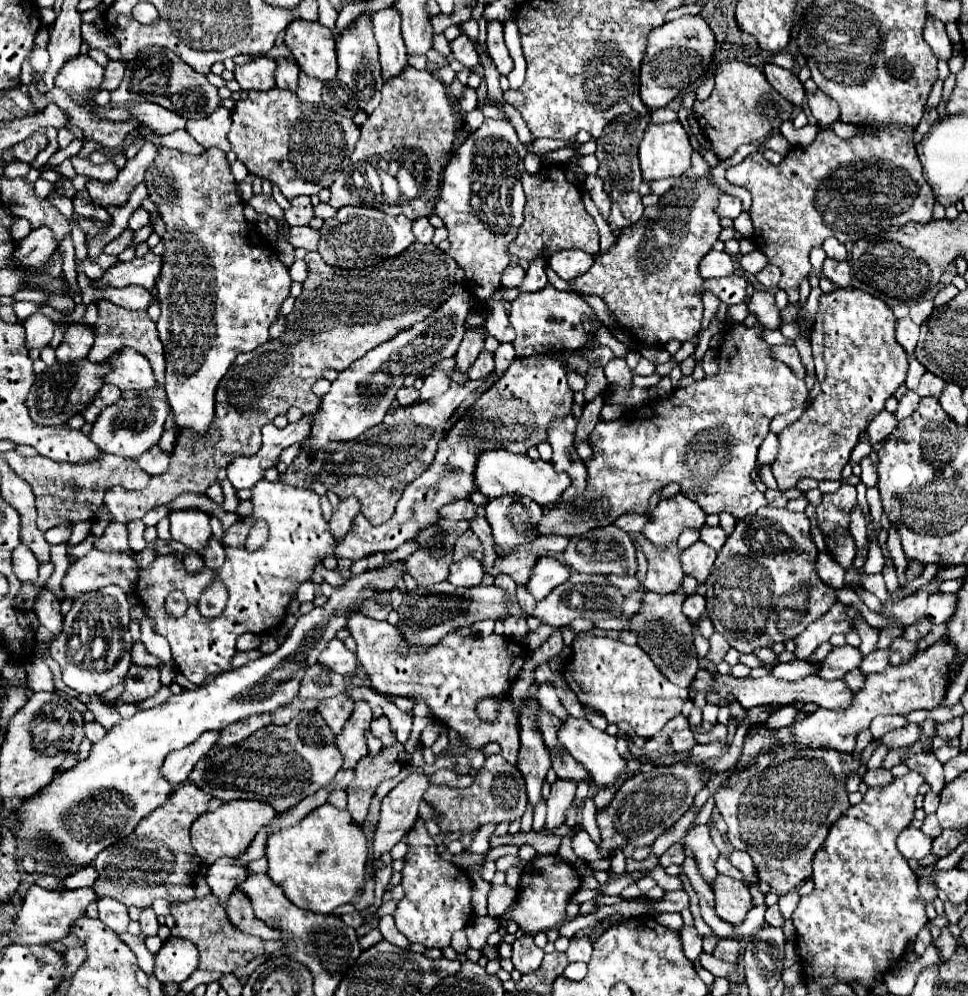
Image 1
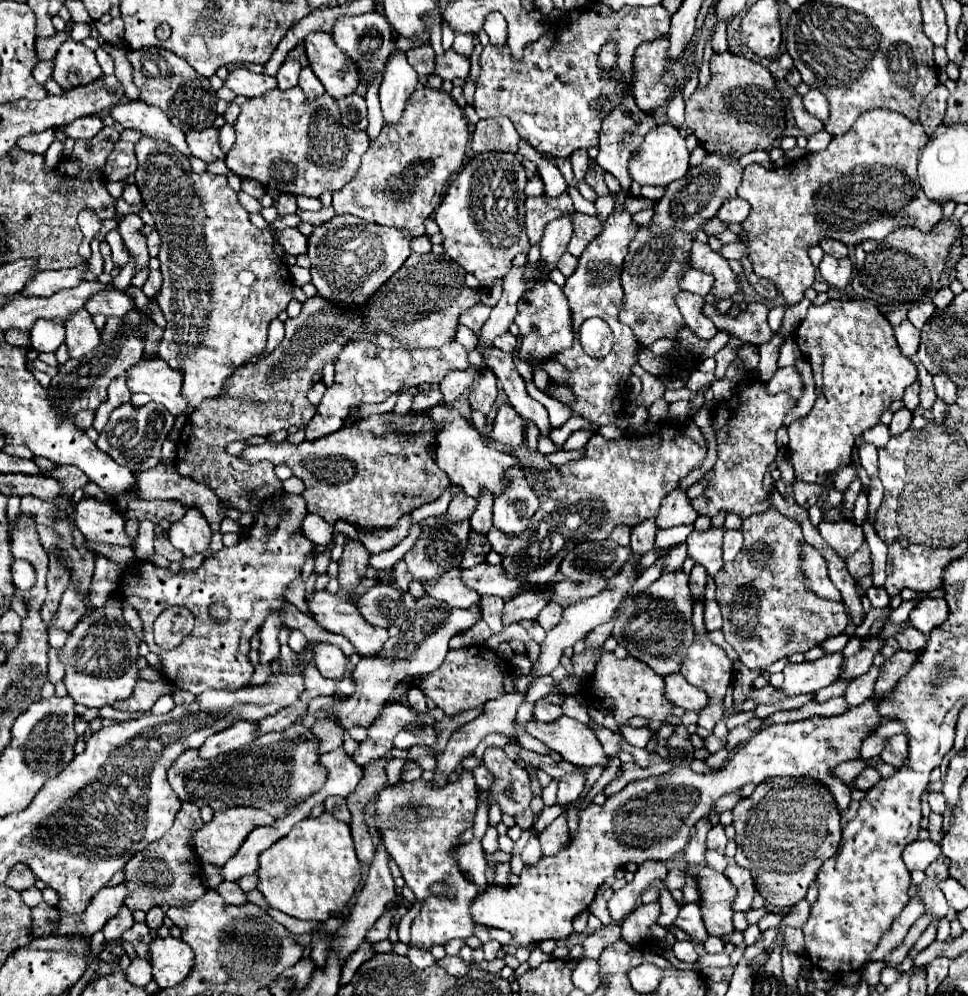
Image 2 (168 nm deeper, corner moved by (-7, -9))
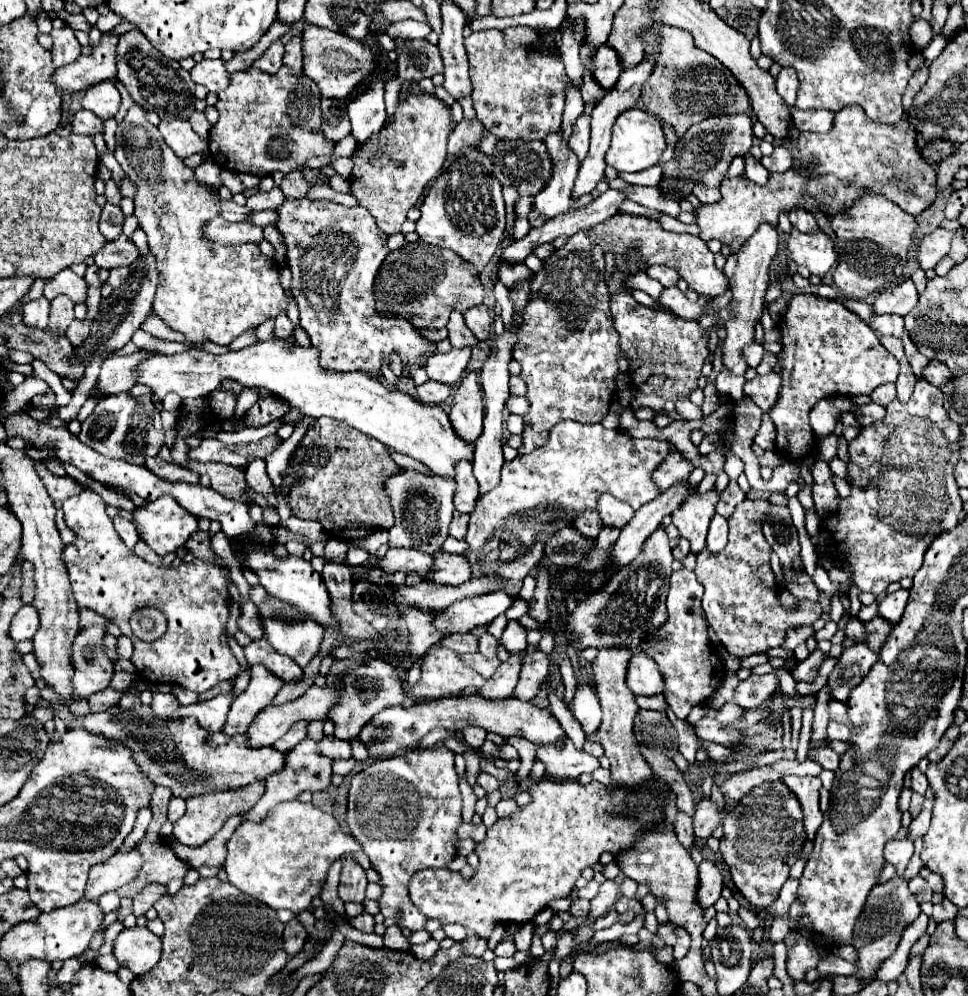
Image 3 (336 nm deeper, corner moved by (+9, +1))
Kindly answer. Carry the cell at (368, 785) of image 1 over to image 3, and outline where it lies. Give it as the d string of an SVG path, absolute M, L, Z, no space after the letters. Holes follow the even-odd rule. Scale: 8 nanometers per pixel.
M346 856L340 876L340 886L338 886L338 896L342 898L342 902L362 902L364 890L366 890L364 868L358 866L350 856Z

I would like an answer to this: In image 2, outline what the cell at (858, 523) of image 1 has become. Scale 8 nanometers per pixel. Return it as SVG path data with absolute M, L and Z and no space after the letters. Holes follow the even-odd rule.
M862 490L862 494L856 498L856 504L854 504L854 510L852 510L852 518L850 520L854 524L862 526L864 520L866 520L866 512L868 512L868 498L866 498L866 494Z

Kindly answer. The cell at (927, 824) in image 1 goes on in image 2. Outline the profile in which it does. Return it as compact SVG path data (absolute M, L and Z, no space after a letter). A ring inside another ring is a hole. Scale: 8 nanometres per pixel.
M932 812L928 818L930 818L930 826L928 826L930 840L932 840L932 842L940 842L942 836L944 836L944 830L942 830L942 816Z

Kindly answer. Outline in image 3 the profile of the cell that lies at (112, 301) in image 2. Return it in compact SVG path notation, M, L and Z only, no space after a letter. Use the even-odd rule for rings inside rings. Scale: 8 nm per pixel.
M64 268L60 274L56 274L52 280L46 282L44 296L52 300L58 294L66 294L74 302L86 302L86 288L88 284L84 282L84 278L76 276L70 268Z

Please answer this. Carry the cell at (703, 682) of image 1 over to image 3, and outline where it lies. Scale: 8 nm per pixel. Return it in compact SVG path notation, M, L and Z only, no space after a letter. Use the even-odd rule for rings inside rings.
M634 652L628 664L628 688L636 696L656 696L660 694L662 686L662 674L656 662L642 652Z

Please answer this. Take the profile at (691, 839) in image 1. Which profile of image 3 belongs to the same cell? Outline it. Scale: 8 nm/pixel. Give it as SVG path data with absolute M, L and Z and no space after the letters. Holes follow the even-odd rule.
M702 796L702 800L696 804L696 812L694 812L694 836L696 838L710 838L712 832L722 826L722 820L726 816L726 808L718 810L714 800L710 796Z

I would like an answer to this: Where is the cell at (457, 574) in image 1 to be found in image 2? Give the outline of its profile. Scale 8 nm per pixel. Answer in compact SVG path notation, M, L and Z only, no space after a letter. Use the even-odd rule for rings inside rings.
M452 568L444 576L440 576L436 584L424 584L426 594L458 608L468 608L472 604L478 604L480 602L478 592L472 592L472 588L468 588L460 580L460 570L462 568Z

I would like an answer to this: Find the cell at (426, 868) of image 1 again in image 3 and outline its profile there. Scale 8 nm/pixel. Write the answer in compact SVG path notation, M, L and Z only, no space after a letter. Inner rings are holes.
M438 742L430 748L408 750L406 754L390 756L368 764L352 778L346 822L350 826L350 834L358 840L364 854L370 858L372 868L380 874L380 914L384 914L386 918L400 914L400 928L408 928L412 932L422 930L426 918L420 914L420 910L416 910L416 906L412 906L412 900L408 896L408 884L416 872L424 868L446 868L448 862L452 862L452 858L456 856L456 830L462 822L462 798L458 790L458 774L454 770L454 752Z

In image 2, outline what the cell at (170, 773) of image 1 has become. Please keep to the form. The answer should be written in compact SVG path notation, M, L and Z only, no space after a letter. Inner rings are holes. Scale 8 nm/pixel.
M238 720L234 726L218 732L216 736L210 736L204 742L204 746L200 748L200 756L204 756L204 760L206 760L206 758L212 758L212 756L218 756L224 752L238 750L256 738L254 732L256 732L256 724Z

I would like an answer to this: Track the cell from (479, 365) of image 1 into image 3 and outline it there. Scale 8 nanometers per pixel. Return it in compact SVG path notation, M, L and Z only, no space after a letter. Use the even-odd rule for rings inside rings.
M470 372L454 392L450 422L456 434L464 438L464 442L476 442L478 436L482 434L482 418L484 418L484 404L478 386L478 376Z

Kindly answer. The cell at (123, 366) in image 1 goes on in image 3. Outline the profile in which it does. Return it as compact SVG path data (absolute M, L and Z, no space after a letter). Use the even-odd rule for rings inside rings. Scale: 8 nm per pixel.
M270 338L266 342L258 342L254 346L238 350L238 352L228 352L228 354L220 354L220 356L206 354L202 350L190 350L190 352L174 354L174 356L156 354L156 356L150 356L144 362L140 362L136 372L138 372L138 382L150 386L152 392L160 398L164 398L168 392L176 392L184 400L200 398L200 396L214 392L224 380L232 380L232 382L238 382L248 388L252 388L252 386L266 388L266 390L274 392L276 396L288 400L302 414L312 416L312 418L328 416L332 420L342 420L342 422L350 424L352 428L376 438L384 446L412 456L414 460L426 464L432 472L436 472L440 476L454 476L454 464L460 460L472 460L472 454L474 454L474 446L456 436L446 412L440 406L426 406L426 404L414 402L408 394L404 394L400 390L386 390L386 386L382 386L376 378L368 378L368 374L364 374L362 370L356 370L356 372L324 370L322 366L318 366L318 350L314 346L304 348L304 346L296 344L294 340L288 342L288 340Z

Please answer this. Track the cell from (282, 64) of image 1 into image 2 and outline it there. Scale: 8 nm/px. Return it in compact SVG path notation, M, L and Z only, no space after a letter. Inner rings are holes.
M286 60L282 66L280 66L280 70L278 70L278 74L276 74L276 80L278 80L278 88L280 90L290 90L290 88L294 88L294 86L298 86L298 74L300 74L300 62L298 60Z

